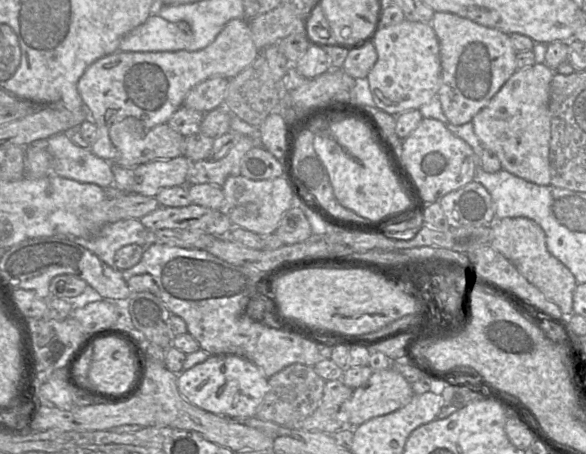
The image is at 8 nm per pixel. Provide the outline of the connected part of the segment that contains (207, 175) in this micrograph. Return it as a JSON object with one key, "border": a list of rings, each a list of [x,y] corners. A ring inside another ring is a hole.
{"border":[[[238,135],[238,141],[222,159],[191,163],[187,173],[187,186],[210,184],[222,187],[228,177],[240,175],[242,159],[254,146],[261,145],[255,145],[255,141],[248,136]]]}

